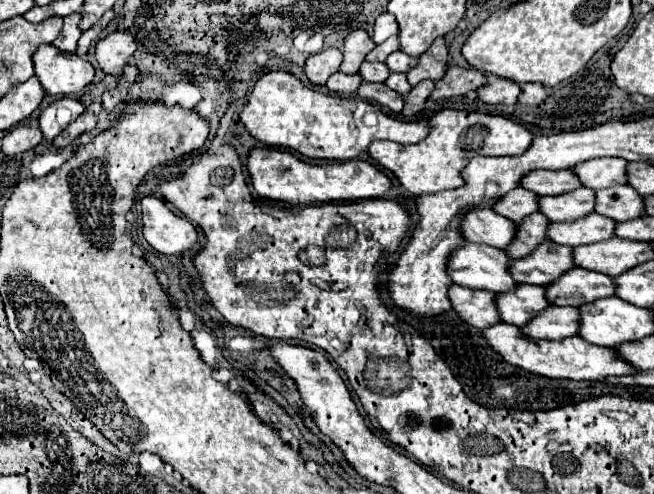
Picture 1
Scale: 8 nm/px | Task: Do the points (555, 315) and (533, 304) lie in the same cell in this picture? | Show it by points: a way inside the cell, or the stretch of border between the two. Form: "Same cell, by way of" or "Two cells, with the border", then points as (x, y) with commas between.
Two cells, with the border (522, 328), (527, 326), (533, 320), (533, 317), (539, 316), (546, 308), (553, 305)

